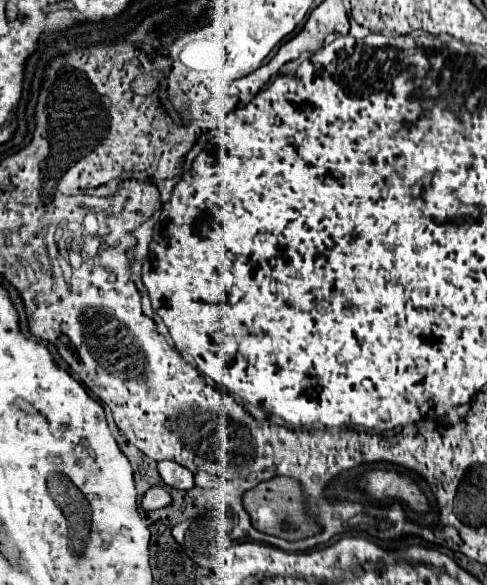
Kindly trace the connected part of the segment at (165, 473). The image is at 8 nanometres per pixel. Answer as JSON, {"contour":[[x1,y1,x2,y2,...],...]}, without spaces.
{"contour":[[160,461,158,463,158,473,168,487,174,487,174,489,194,487,194,475,174,461]]}

